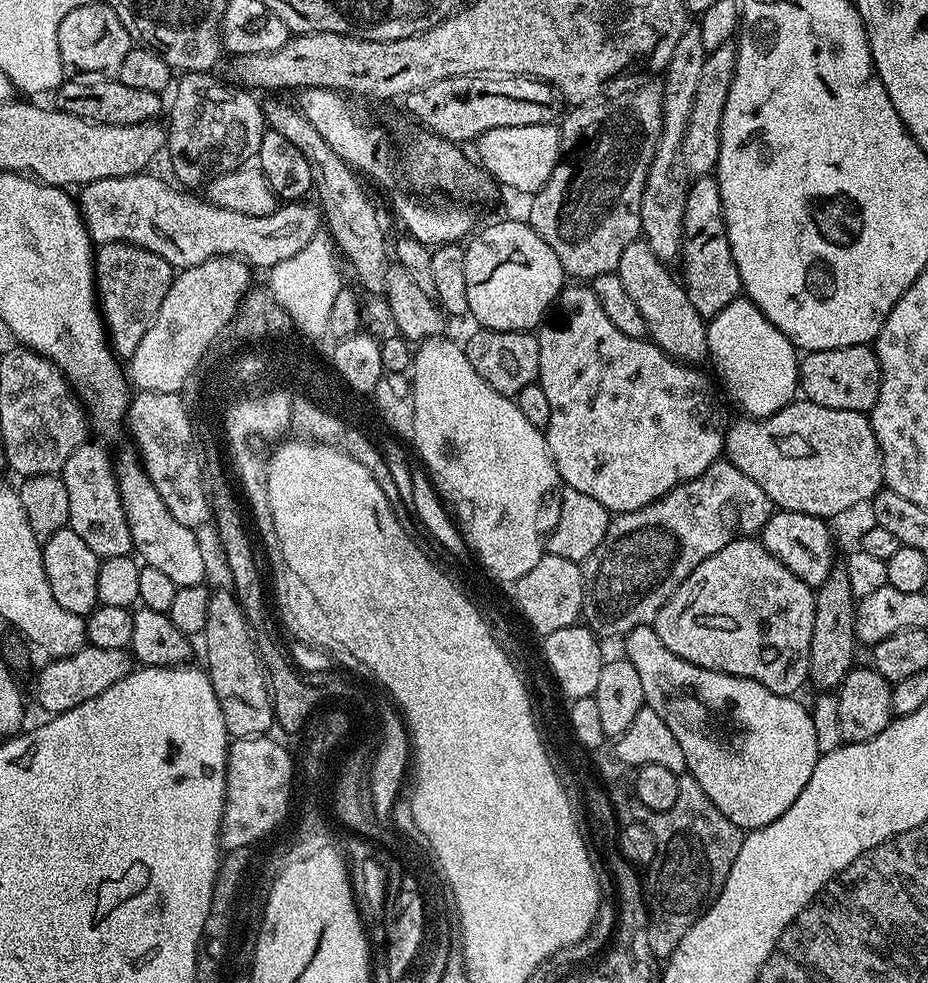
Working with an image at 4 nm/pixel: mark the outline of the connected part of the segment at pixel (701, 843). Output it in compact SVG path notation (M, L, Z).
M687 774L680 776L678 799L674 802L674 806L670 806L670 810L655 812L641 804L636 804L634 810L635 819L650 829L656 843L654 862L646 868L648 881L645 882L644 888L642 887L642 895L646 901L648 948L660 962L664 962L674 954L678 942L682 942L690 926L694 926L700 915L716 901L722 886L726 886L730 866L734 866L734 858L738 858L738 850L742 850L745 833L734 822L730 822L730 818L726 818L726 814L722 814L722 810L718 810L714 802L710 802L706 790L702 790L696 779Z

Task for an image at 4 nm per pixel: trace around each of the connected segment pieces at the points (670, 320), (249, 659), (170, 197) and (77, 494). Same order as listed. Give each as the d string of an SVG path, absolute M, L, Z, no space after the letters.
M641 238L630 242L626 250L622 250L622 258L618 258L616 276L622 278L622 286L634 298L642 318L646 318L648 336L653 344L663 350L667 356L693 366L699 365L699 360L707 361L708 325L705 317L694 310L694 302L686 294L683 283L672 277L672 272L665 261L650 250L647 240Z
M213 591L208 597L208 614L202 633L204 656L208 659L206 671L214 686L218 706L222 706L226 730L232 738L263 736L274 724L272 697L264 671L260 668L258 644L255 639L252 641L252 636L254 629L236 601L235 592Z
M137 174L135 176L119 176L118 178L102 178L95 180L89 184L83 185L78 192L78 203L80 206L80 215L84 217L84 225L88 227L88 234L92 237L97 245L113 244L114 242L123 242L123 244L136 244L140 248L146 248L166 258L166 262L170 262L173 269L179 270L189 268L190 266L198 266L202 262L206 262L215 256L235 256L241 260L247 260L249 265L255 266L257 269L271 270L278 262L286 262L286 258L294 258L294 254L298 254L298 250L302 250L302 246L306 246L315 236L321 235L322 232L322 212L319 207L316 208L309 202L284 202L274 209L269 216L251 216L250 214L238 214L238 210L226 210L222 206L212 204L207 198L200 200L196 196L191 196L191 191L185 190L183 187L177 186L175 183L167 184L164 180L159 180L156 176L148 176L149 174Z
M85 442L82 446L78 446L78 450L74 450L74 454L70 454L70 458L66 458L62 469L62 479L66 486L66 494L70 494L70 514L68 515L67 527L74 530L74 534L78 534L78 538L82 538L82 542L86 542L86 546L90 546L90 550L94 550L94 554L103 559L118 558L119 556L127 556L130 552L130 529L128 526L128 518L124 514L124 504L120 500L120 489L114 486L114 460L113 457L96 456L96 448L92 442Z

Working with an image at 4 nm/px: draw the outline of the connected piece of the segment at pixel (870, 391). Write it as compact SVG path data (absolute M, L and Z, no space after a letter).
M859 344L805 353L800 362L800 380L805 399L816 405L867 413L877 401L881 368L875 349L871 345Z

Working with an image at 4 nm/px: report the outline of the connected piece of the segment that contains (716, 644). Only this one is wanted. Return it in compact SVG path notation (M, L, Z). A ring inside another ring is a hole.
M741 538L706 558L692 571L690 578L658 610L654 627L666 650L678 654L678 658L715 672L750 678L766 686L766 690L774 690L774 694L792 696L808 680L815 605L814 589L802 582L802 578L790 574L784 563L766 550L764 543L756 538Z

